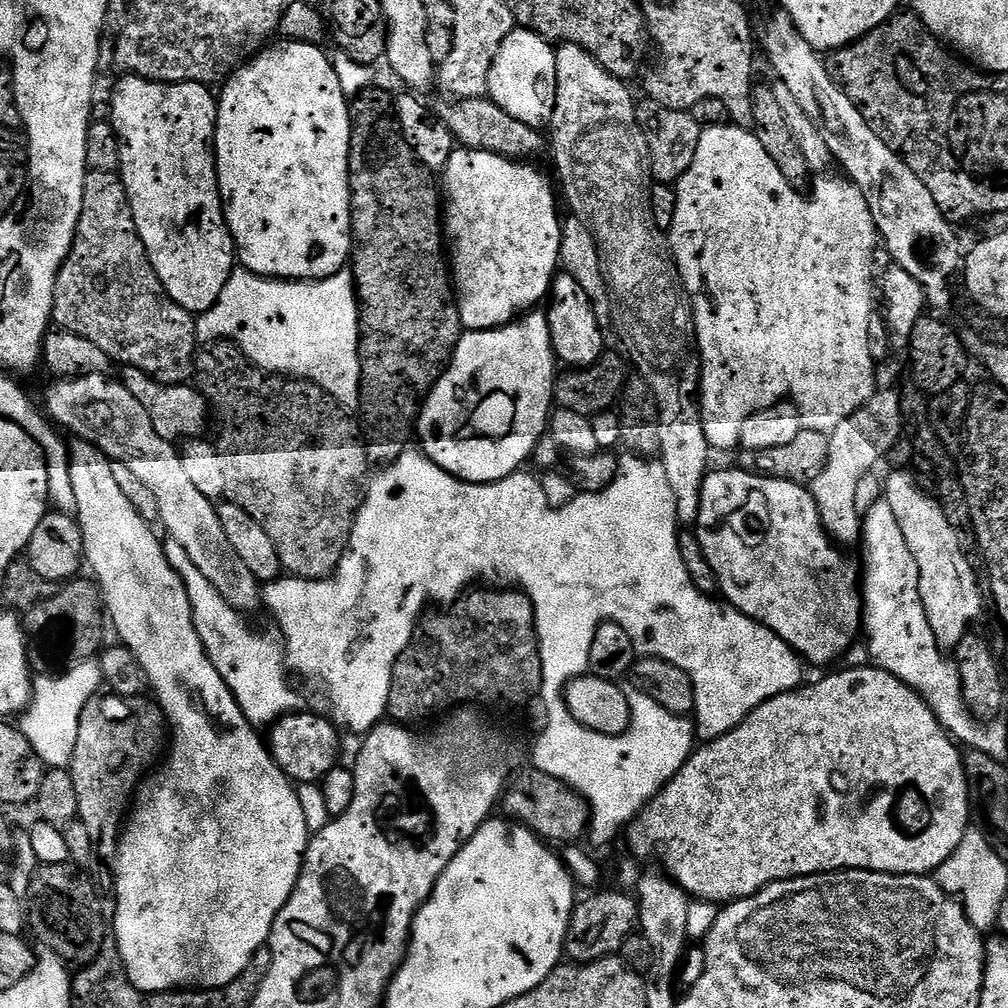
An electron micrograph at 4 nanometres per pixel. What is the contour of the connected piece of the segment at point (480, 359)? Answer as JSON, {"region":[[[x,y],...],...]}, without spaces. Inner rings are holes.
{"region":[[[540,310],[529,311],[523,318],[502,328],[488,328],[484,332],[465,331],[456,344],[448,369],[432,387],[432,393],[421,407],[415,431],[419,451],[459,480],[467,480],[470,484],[495,484],[521,471],[524,463],[533,459],[536,443],[545,439],[549,431],[558,361],[552,351],[547,315],[536,311]]]}

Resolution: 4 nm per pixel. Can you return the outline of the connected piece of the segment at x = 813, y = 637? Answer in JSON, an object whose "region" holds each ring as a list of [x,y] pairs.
{"region":[[[736,466],[726,469],[725,472],[709,471],[702,482],[700,509],[694,531],[702,546],[702,554],[706,554],[706,562],[710,562],[710,570],[714,570],[716,575],[719,595],[731,607],[754,618],[754,622],[764,624],[770,630],[774,630],[774,634],[778,634],[778,638],[782,638],[782,642],[786,642],[796,651],[796,655],[800,657],[801,661],[808,663],[809,660],[812,664],[832,664],[839,656],[846,655],[848,647],[855,642],[856,635],[861,635],[864,623],[861,573],[858,571],[857,565],[855,568],[850,561],[840,557],[841,549],[837,547],[825,530],[822,518],[818,514],[818,506],[814,502],[811,491],[805,485],[776,480],[772,476],[761,476],[751,470],[741,470]]]}

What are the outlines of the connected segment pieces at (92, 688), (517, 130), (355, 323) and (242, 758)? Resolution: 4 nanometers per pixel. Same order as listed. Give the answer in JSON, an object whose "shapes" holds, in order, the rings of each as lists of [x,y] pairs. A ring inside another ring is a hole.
{"shapes":[[[[96,662],[79,664],[76,668],[60,675],[52,678],[57,678],[57,680],[52,680],[49,684],[37,683],[30,705],[32,720],[36,725],[33,726],[32,732],[27,733],[27,738],[49,769],[67,769],[71,765],[74,746],[78,742],[78,722],[84,709],[84,703],[91,696],[97,695],[102,688],[102,673],[99,663]],[[67,716],[68,728],[47,728],[46,725],[40,724],[43,720],[52,724],[55,720],[66,719]]],[[[490,98],[479,100],[457,100],[453,99],[452,104],[444,104],[438,108],[438,115],[444,121],[444,125],[452,132],[452,139],[457,145],[465,148],[473,148],[475,152],[493,152],[499,156],[505,156],[507,160],[523,161],[525,158],[536,158],[540,151],[545,151],[546,136],[539,128],[526,126],[526,122],[518,122],[518,118],[510,118],[502,106],[498,106]]],[[[236,270],[218,302],[199,313],[195,321],[197,341],[230,340],[263,372],[311,380],[345,406],[360,395],[360,305],[351,271],[341,270],[324,280],[269,280],[267,276]]],[[[79,438],[71,441],[72,452],[68,461],[68,474],[66,483],[72,487],[72,500],[76,503],[74,515],[80,522],[80,529],[84,535],[84,558],[87,567],[92,567],[91,575],[98,585],[106,609],[107,619],[116,627],[120,640],[125,649],[131,652],[138,666],[143,672],[143,679],[147,687],[156,691],[155,703],[160,705],[164,714],[167,727],[170,729],[170,748],[172,753],[168,756],[168,765],[157,776],[149,775],[141,783],[135,797],[134,807],[127,817],[119,839],[119,856],[115,864],[115,891],[116,898],[116,948],[121,962],[124,964],[130,982],[143,992],[174,992],[177,990],[207,990],[210,988],[224,988],[254,958],[259,948],[265,947],[268,935],[276,921],[276,915],[286,906],[292,897],[294,886],[300,877],[300,868],[304,865],[304,852],[308,848],[310,833],[306,826],[306,814],[302,810],[302,802],[297,785],[288,779],[288,775],[276,765],[268,745],[259,736],[257,729],[244,717],[244,711],[238,706],[234,694],[226,686],[222,674],[214,670],[206,650],[202,646],[202,638],[198,638],[198,630],[194,622],[194,614],[190,606],[190,594],[186,594],[186,586],[180,575],[170,566],[164,553],[162,540],[152,533],[153,525],[140,517],[129,499],[122,494],[113,479],[111,469],[112,461],[108,455],[89,440]]]]}

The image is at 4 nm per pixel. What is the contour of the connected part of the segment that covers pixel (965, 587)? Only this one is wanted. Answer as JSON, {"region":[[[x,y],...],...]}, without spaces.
{"region":[[[911,471],[892,472],[883,481],[883,499],[894,510],[894,516],[898,520],[899,529],[905,534],[906,545],[918,562],[919,593],[922,598],[922,606],[926,610],[926,622],[930,622],[930,630],[934,630],[934,638],[939,642],[941,649],[955,650],[962,638],[973,631],[974,626],[980,620],[984,612],[984,600],[986,604],[986,592],[982,587],[982,580],[976,577],[972,569],[969,553],[964,552],[958,544],[954,529],[946,520],[942,506],[935,496],[926,495],[916,483],[916,477]]]}

